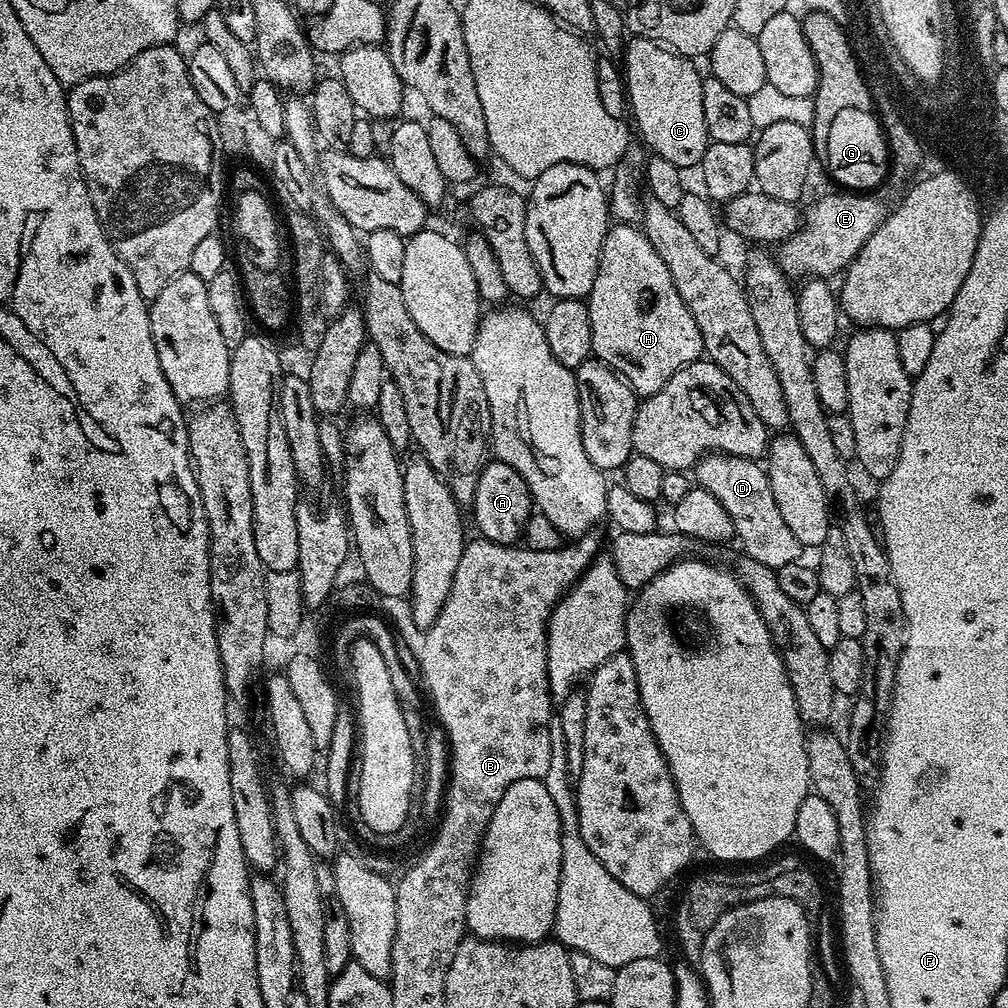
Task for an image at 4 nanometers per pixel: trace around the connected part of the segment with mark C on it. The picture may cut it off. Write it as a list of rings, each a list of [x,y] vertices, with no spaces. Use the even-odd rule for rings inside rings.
[[[645,36],[627,41],[622,71],[630,105],[640,136],[657,156],[667,158],[682,170],[695,169],[710,143],[702,114],[702,72],[687,56]],[[628,48],[628,49],[627,49]]]

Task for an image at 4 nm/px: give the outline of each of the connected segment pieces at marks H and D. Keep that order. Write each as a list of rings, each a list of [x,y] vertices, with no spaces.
[[[616,222],[609,227],[602,242],[596,284],[590,290],[586,303],[595,359],[609,364],[631,386],[637,397],[643,398],[662,390],[662,386],[666,386],[666,382],[670,382],[670,378],[678,374],[678,370],[692,364],[704,352],[698,326],[690,310],[686,310],[674,286],[674,278],[670,278],[666,262],[658,258],[658,250],[650,246],[650,238],[646,238],[644,231],[635,223]]]
[[[709,454],[696,461],[694,480],[699,487],[710,490],[710,494],[714,494],[730,514],[738,541],[744,547],[743,555],[774,569],[795,564],[801,559],[802,545],[782,519],[782,510],[778,510],[778,502],[774,502],[774,490],[770,490],[763,463],[746,456]]]

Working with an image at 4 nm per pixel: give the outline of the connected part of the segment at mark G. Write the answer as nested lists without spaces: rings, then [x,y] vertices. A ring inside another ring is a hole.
[[[809,11],[807,15],[803,17],[802,20],[804,26],[804,33],[806,34],[806,42],[810,46],[810,50],[814,54],[814,62],[818,66],[818,82],[816,83],[816,94],[814,99],[811,101],[812,104],[812,124],[810,123],[810,131],[812,133],[812,151],[817,152],[819,148],[826,148],[824,151],[824,158],[821,160],[823,170],[829,172],[834,179],[837,180],[839,187],[844,190],[876,190],[876,187],[884,180],[884,175],[887,177],[890,172],[890,157],[888,155],[888,141],[885,140],[885,132],[881,125],[881,121],[878,119],[877,113],[873,111],[873,108],[868,105],[868,101],[874,98],[874,93],[868,89],[868,83],[865,80],[865,74],[860,66],[855,66],[852,63],[852,58],[848,53],[848,45],[844,40],[844,32],[846,31],[845,25],[841,23],[839,19],[831,17],[830,14]],[[840,108],[867,108],[870,112],[866,114],[865,112],[855,112],[855,111],[844,111],[840,112]],[[836,112],[840,112],[840,116],[836,116]],[[832,116],[836,116],[836,120],[832,123],[832,134],[831,140],[828,140],[828,120],[832,120]],[[824,140],[828,140],[828,145],[824,145]]]

